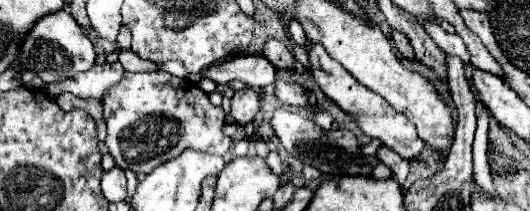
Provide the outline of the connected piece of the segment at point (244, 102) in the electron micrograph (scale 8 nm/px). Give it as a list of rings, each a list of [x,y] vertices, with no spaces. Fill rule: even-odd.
[[[252,87],[246,89],[238,89],[232,97],[232,119],[240,125],[248,125],[254,121],[256,113],[260,109],[260,97]]]

